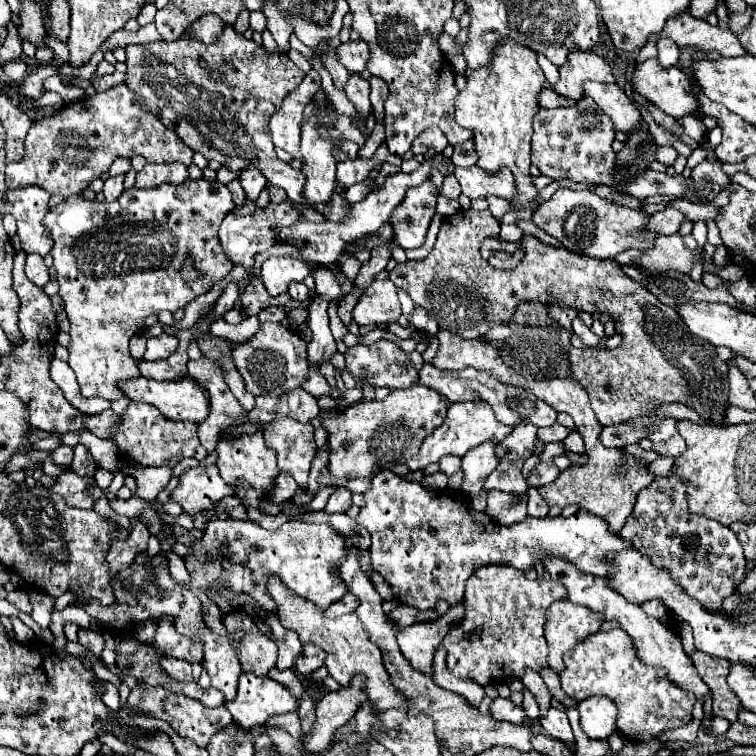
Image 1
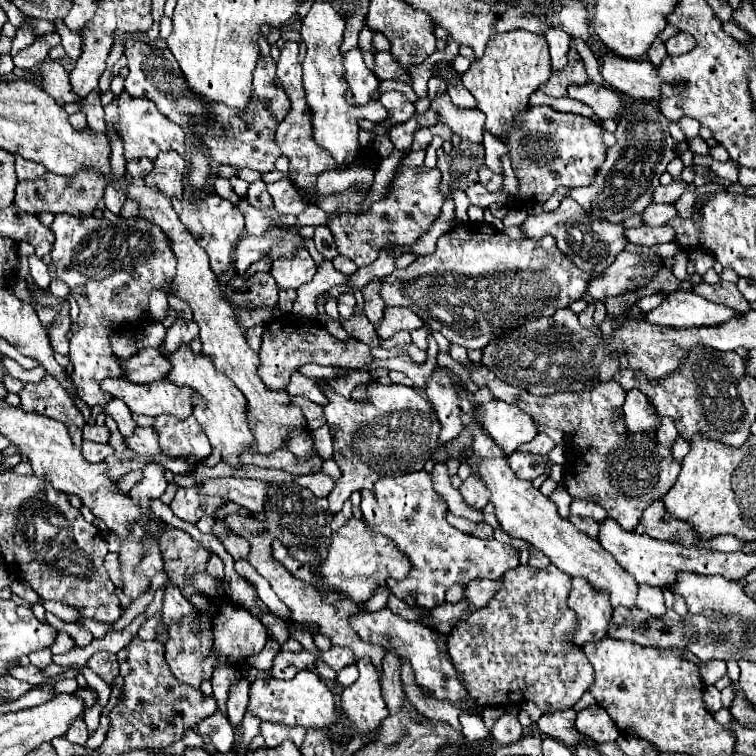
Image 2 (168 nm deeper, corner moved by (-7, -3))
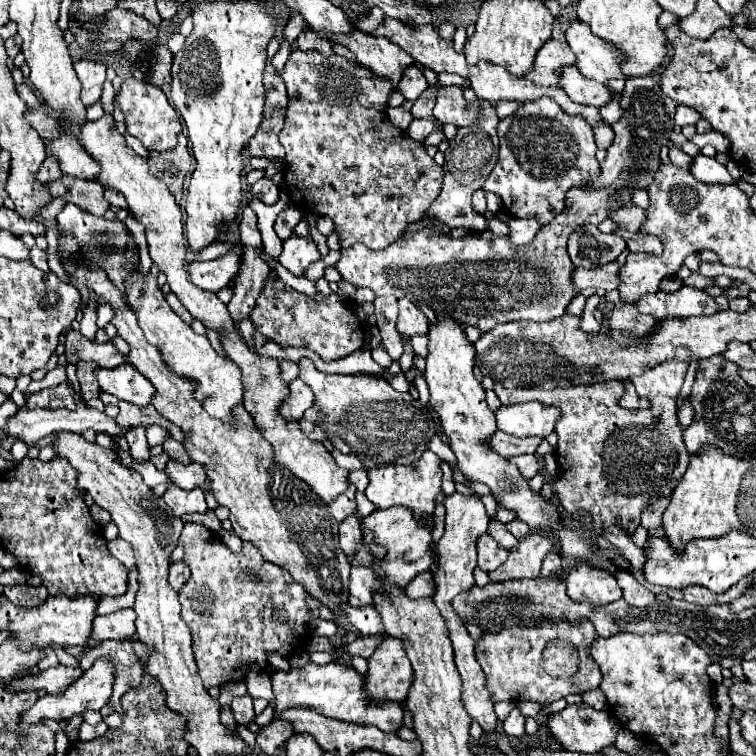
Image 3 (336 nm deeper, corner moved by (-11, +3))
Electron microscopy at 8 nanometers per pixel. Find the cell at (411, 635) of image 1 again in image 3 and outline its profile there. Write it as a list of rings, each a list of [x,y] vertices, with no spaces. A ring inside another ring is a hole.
[[[529,534],[511,548],[505,564],[489,572],[493,582],[513,580],[513,578],[539,578],[543,558],[553,550],[553,540],[545,534]]]

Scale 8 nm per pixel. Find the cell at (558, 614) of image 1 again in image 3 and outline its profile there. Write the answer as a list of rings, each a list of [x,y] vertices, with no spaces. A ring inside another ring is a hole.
[[[579,562],[579,566],[573,566],[565,578],[565,584],[571,600],[591,602],[593,606],[603,606],[621,598],[615,576],[609,570],[591,566],[589,562]]]

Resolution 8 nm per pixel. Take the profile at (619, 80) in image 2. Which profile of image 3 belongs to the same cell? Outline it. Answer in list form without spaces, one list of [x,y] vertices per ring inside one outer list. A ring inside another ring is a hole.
[[[571,20],[571,26],[565,32],[567,44],[577,56],[577,68],[583,76],[595,82],[607,82],[611,78],[621,78],[619,74],[619,54],[609,42],[603,42],[591,32],[591,28],[581,20]]]

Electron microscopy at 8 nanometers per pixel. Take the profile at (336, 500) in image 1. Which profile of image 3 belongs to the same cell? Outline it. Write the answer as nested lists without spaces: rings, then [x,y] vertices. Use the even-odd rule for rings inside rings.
[[[351,516],[339,526],[339,544],[349,560],[353,560],[361,542],[363,542],[363,532],[359,528],[359,520],[355,516]]]

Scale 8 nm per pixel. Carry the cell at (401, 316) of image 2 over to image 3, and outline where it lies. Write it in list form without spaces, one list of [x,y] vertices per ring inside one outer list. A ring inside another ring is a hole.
[[[407,298],[399,300],[399,318],[397,318],[397,330],[405,336],[415,334],[427,334],[429,320],[427,316]]]

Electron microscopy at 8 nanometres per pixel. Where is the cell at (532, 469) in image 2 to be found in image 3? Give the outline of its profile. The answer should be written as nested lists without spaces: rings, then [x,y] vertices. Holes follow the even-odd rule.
[[[535,454],[513,456],[513,458],[509,458],[509,462],[517,466],[517,470],[521,472],[521,476],[523,476],[523,478],[533,478],[533,476],[539,472],[539,468],[541,468],[539,458],[537,458]]]

